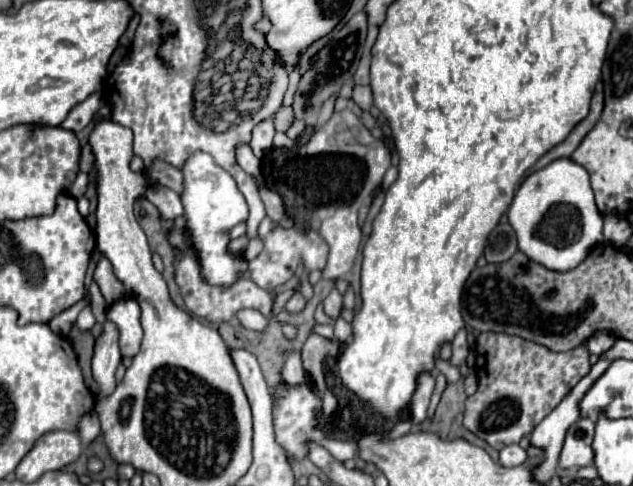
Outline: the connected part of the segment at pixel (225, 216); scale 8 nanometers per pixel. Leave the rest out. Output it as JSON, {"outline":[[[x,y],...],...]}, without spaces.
{"outline":[[[193,152],[185,160],[181,172],[183,172],[183,192],[179,194],[179,198],[183,204],[185,230],[191,248],[197,252],[201,276],[211,286],[229,288],[241,278],[241,272],[247,270],[247,260],[243,256],[231,256],[231,252],[227,250],[231,242],[229,230],[239,222],[245,222],[249,216],[247,202],[239,192],[233,176],[227,170],[219,168],[211,158],[211,154]]]}

